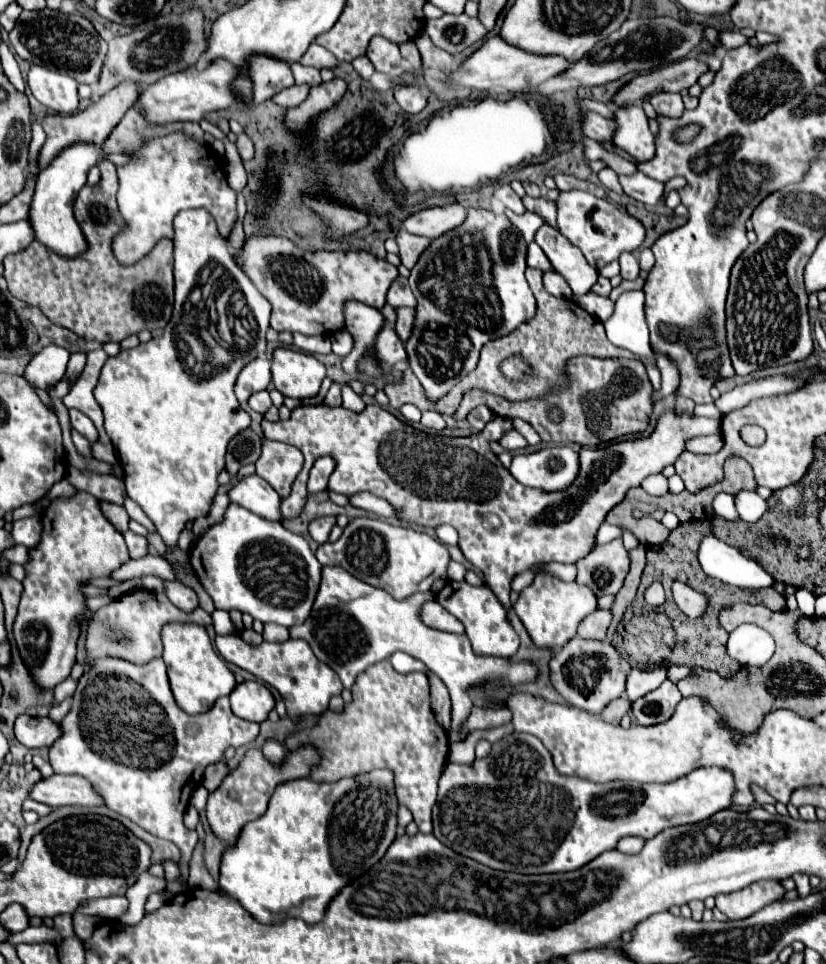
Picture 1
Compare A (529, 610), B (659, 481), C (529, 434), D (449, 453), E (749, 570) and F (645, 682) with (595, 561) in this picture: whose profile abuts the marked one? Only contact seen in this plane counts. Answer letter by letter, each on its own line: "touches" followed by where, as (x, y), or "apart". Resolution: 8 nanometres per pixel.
A: touches (586, 587)
B: apart
C: apart
D: touches (585, 555)
E: apart
F: apart

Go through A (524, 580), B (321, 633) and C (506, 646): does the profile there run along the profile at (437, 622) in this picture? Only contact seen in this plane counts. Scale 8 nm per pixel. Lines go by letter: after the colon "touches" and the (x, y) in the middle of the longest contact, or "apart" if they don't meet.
A: apart
B: touches (433, 627)
C: touches (450, 613)

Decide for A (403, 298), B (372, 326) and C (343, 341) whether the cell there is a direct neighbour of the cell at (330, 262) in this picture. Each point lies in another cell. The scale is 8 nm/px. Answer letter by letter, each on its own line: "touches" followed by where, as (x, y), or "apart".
A: touches (389, 287)
B: touches (357, 302)
C: touches (337, 332)

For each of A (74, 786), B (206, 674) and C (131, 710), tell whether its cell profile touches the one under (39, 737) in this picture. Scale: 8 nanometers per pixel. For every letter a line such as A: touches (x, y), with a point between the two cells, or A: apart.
A: apart
B: apart
C: touches (58, 736)

